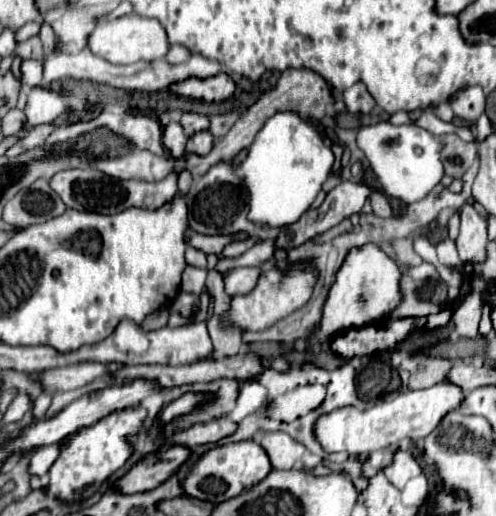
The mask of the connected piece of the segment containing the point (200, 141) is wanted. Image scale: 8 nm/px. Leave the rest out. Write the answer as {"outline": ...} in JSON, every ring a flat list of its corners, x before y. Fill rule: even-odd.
{"outline":[[201,130,201,132,195,132,193,136,187,138,185,150,193,152,193,154,207,154,209,146,213,146,213,136,211,136,211,132]]}

